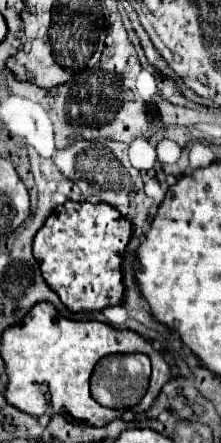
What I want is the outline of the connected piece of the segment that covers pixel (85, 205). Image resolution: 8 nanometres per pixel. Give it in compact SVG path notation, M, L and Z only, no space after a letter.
M65 202L63 206L57 206L43 228L35 236L33 244L33 256L41 264L43 278L51 290L55 290L61 298L61 302L71 312L101 312L109 306L123 304L125 286L123 286L123 274L121 274L121 262L125 246L131 238L131 222L123 218L113 206L109 204L89 204L89 202Z

